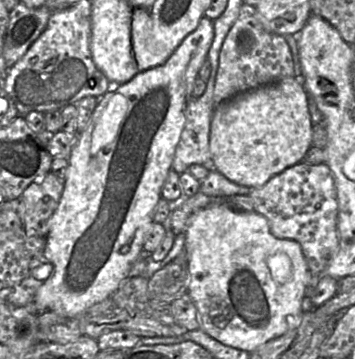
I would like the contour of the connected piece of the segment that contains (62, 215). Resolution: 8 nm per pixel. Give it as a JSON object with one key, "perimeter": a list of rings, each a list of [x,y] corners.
{"perimeter":[[[203,16],[196,29],[183,39],[164,64],[138,73],[126,83],[111,86],[101,98],[98,98],[98,103],[87,128],[82,133],[77,134],[77,142],[72,148],[68,159],[63,193],[57,209],[48,222],[48,233],[45,237],[44,262],[50,262],[50,264],[54,265],[54,268],[48,278],[43,281],[42,285],[37,290],[36,304],[38,313],[54,312],[63,317],[77,318],[83,311],[111,295],[119,285],[129,277],[130,270],[141,253],[145,253],[143,250],[144,237],[153,222],[154,209],[161,198],[162,187],[172,168],[175,150],[186,122],[185,107],[188,100],[192,98],[198,72],[207,59],[213,38],[213,20]]]}

